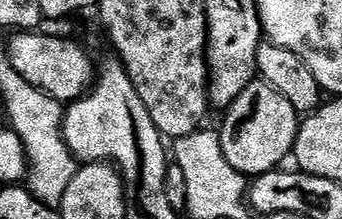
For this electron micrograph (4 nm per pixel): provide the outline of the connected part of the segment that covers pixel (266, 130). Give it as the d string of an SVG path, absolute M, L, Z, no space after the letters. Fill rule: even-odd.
M255 80L236 96L236 100L225 111L226 119L222 122L220 137L224 148L224 160L236 168L236 172L247 176L269 174L279 169L285 158L291 157L294 141L298 135L300 115L276 88L267 82Z

